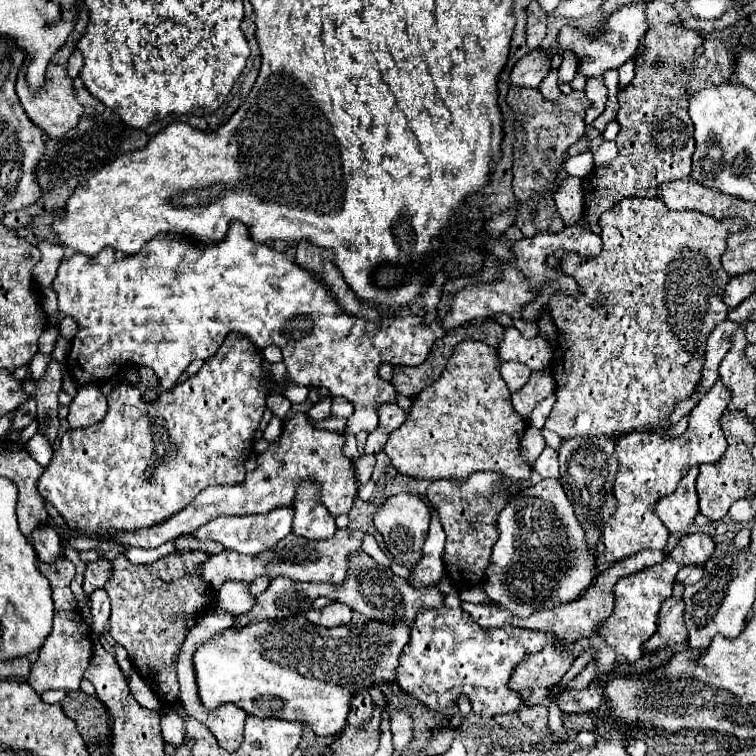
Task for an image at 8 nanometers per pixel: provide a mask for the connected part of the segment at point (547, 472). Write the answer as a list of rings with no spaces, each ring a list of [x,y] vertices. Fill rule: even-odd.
[[[544,447],[544,451],[540,453],[538,461],[536,461],[536,471],[542,475],[542,477],[554,477],[558,479],[560,473],[558,473],[558,457],[556,457],[556,451],[552,447]]]

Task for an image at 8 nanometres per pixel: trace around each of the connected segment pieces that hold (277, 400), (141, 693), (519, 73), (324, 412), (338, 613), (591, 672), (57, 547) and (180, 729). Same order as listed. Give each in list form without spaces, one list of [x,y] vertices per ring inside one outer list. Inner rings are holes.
[[[278,393],[268,395],[266,405],[268,405],[268,407],[272,409],[272,413],[274,413],[276,417],[280,417],[280,419],[284,419],[284,417],[286,417],[286,413],[288,413],[288,409],[290,409],[290,401],[288,401],[288,399],[284,399],[284,397],[282,397],[282,395],[278,395]]]
[[[134,671],[132,677],[128,679],[128,685],[130,685],[130,693],[134,695],[134,699],[144,707],[144,709],[150,709],[150,711],[160,711],[162,703],[158,703],[158,695],[154,695],[154,691],[150,691],[150,687],[146,685],[146,681]]]
[[[534,49],[526,57],[522,57],[512,73],[510,73],[510,85],[520,85],[520,87],[538,87],[548,71],[550,71],[550,55],[544,49]]]
[[[330,397],[318,401],[318,403],[308,411],[308,415],[310,415],[314,421],[322,421],[322,419],[330,417]]]
[[[330,603],[328,607],[322,609],[312,609],[308,615],[308,621],[314,625],[322,625],[322,627],[338,627],[338,625],[348,625],[352,611],[350,607],[346,607],[344,603]]]
[[[590,661],[572,681],[566,683],[566,689],[572,689],[572,691],[580,691],[580,689],[586,689],[594,679],[598,679],[598,671],[596,671],[596,665]]]
[[[40,527],[32,533],[30,543],[34,545],[38,559],[44,563],[56,563],[62,557],[62,539],[52,527]]]
[[[164,715],[162,717],[162,733],[164,741],[170,745],[182,745],[184,743],[184,733],[186,733],[186,723],[180,715]]]

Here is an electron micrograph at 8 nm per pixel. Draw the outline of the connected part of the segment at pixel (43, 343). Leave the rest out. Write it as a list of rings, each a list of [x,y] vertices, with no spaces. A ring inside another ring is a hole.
[[[48,327],[48,329],[46,329],[42,335],[40,335],[40,341],[38,341],[40,353],[44,353],[44,355],[50,355],[50,353],[54,351],[56,339],[58,339],[58,331],[56,331],[56,327]]]

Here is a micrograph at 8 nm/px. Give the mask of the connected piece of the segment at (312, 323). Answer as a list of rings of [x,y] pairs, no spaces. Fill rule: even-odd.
[[[238,221],[230,223],[230,233],[224,241],[212,245],[194,245],[180,235],[158,235],[134,257],[116,257],[110,247],[94,257],[74,253],[70,259],[62,259],[52,287],[58,293],[58,311],[78,323],[78,333],[66,357],[66,367],[78,383],[105,383],[116,376],[118,366],[132,363],[152,369],[160,379],[160,391],[170,391],[194,359],[214,355],[226,333],[236,329],[250,337],[258,349],[268,345],[280,347],[288,377],[294,383],[326,387],[332,395],[346,397],[356,405],[356,417],[350,417],[344,427],[344,455],[352,461],[358,459],[356,433],[372,433],[378,427],[378,407],[382,403],[396,403],[396,395],[382,395],[378,367],[382,363],[420,365],[428,357],[432,343],[446,335],[444,319],[422,325],[424,317],[414,315],[388,317],[378,323],[344,315],[332,293],[318,279],[298,267],[286,253],[278,253],[264,243],[254,243],[248,227]]]

